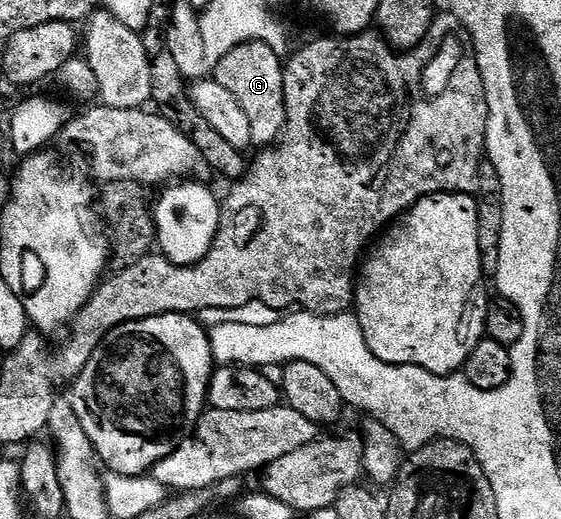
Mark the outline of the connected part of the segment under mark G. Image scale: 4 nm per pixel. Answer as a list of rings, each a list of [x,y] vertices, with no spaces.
[[[250,41],[230,49],[222,61],[214,65],[214,78],[229,93],[234,93],[238,105],[250,120],[250,137],[257,148],[275,144],[284,134],[286,105],[284,104],[284,63],[281,52],[270,49],[262,41]]]

